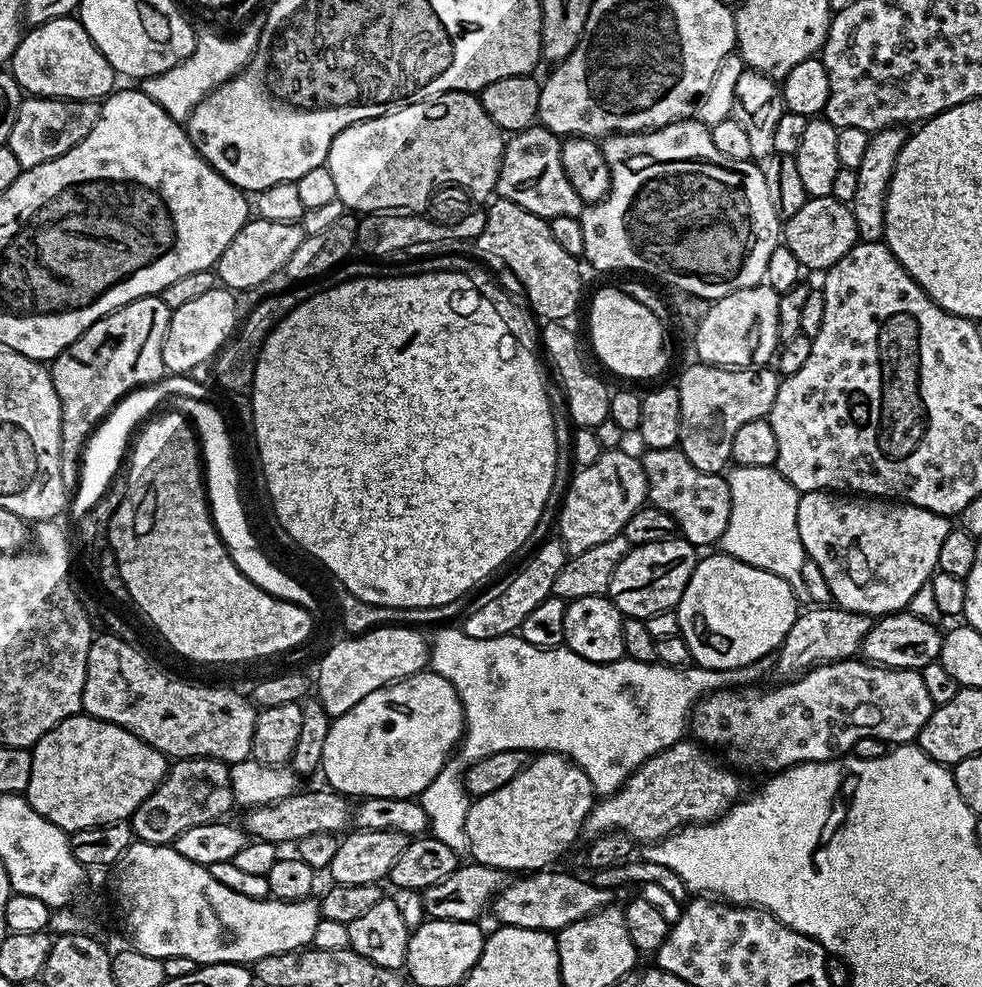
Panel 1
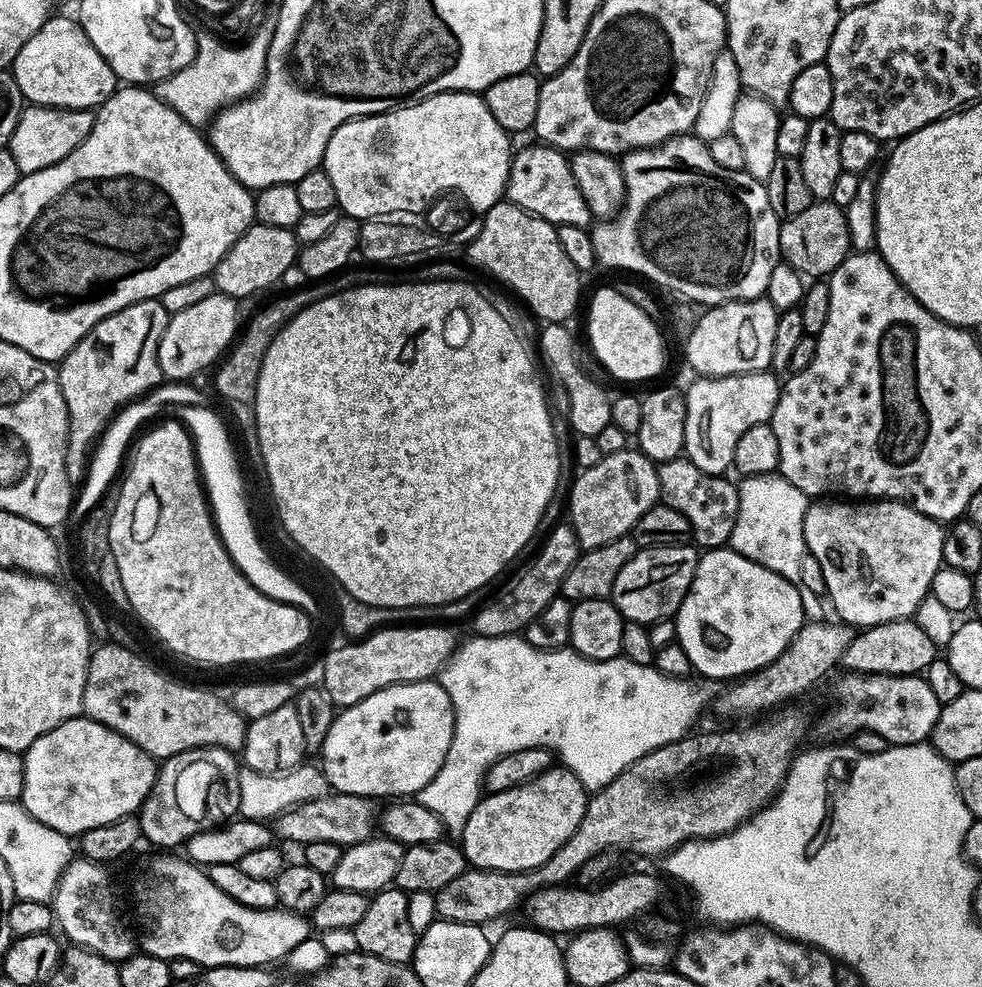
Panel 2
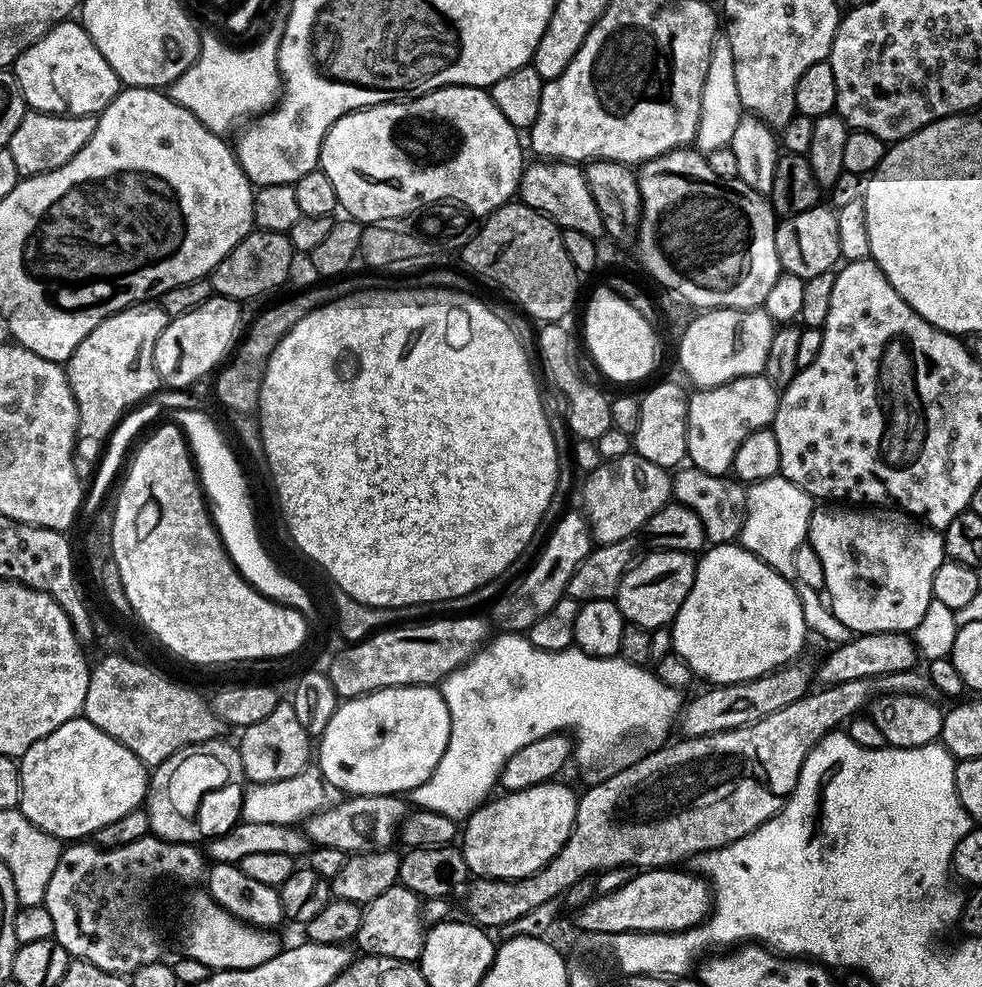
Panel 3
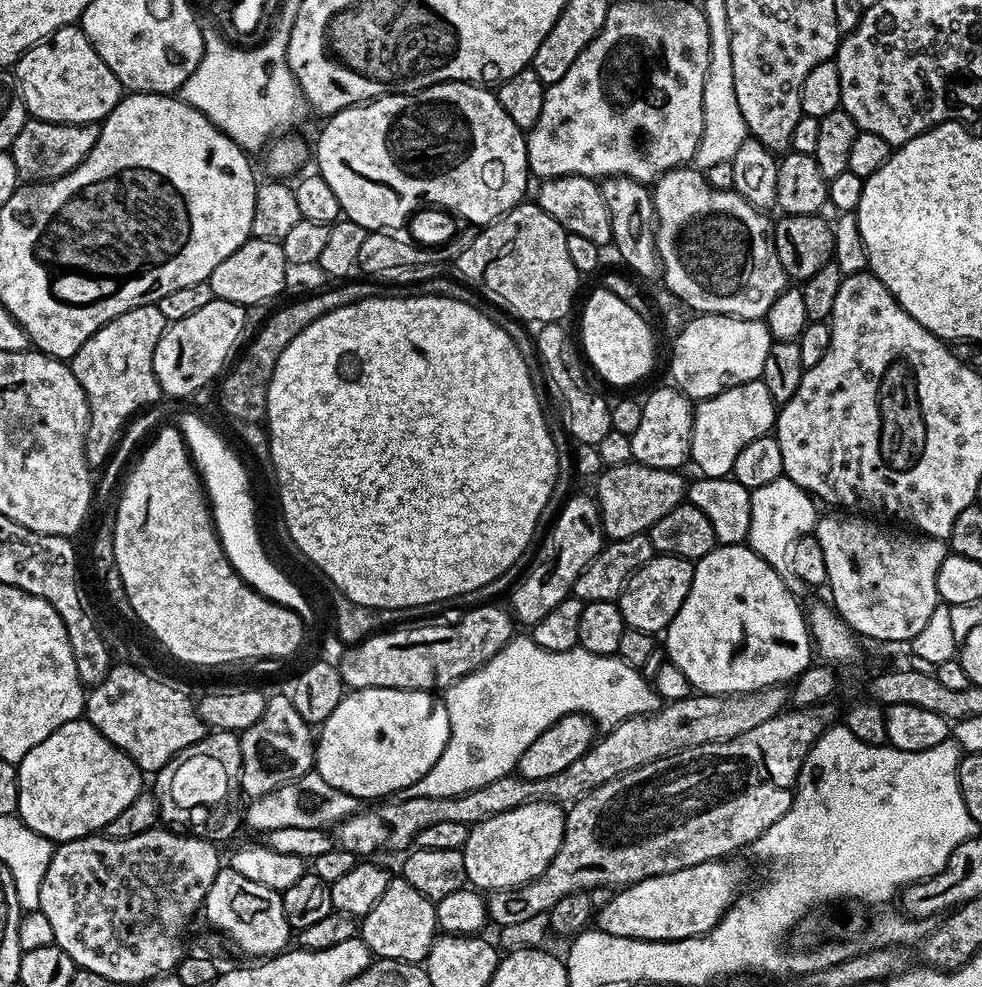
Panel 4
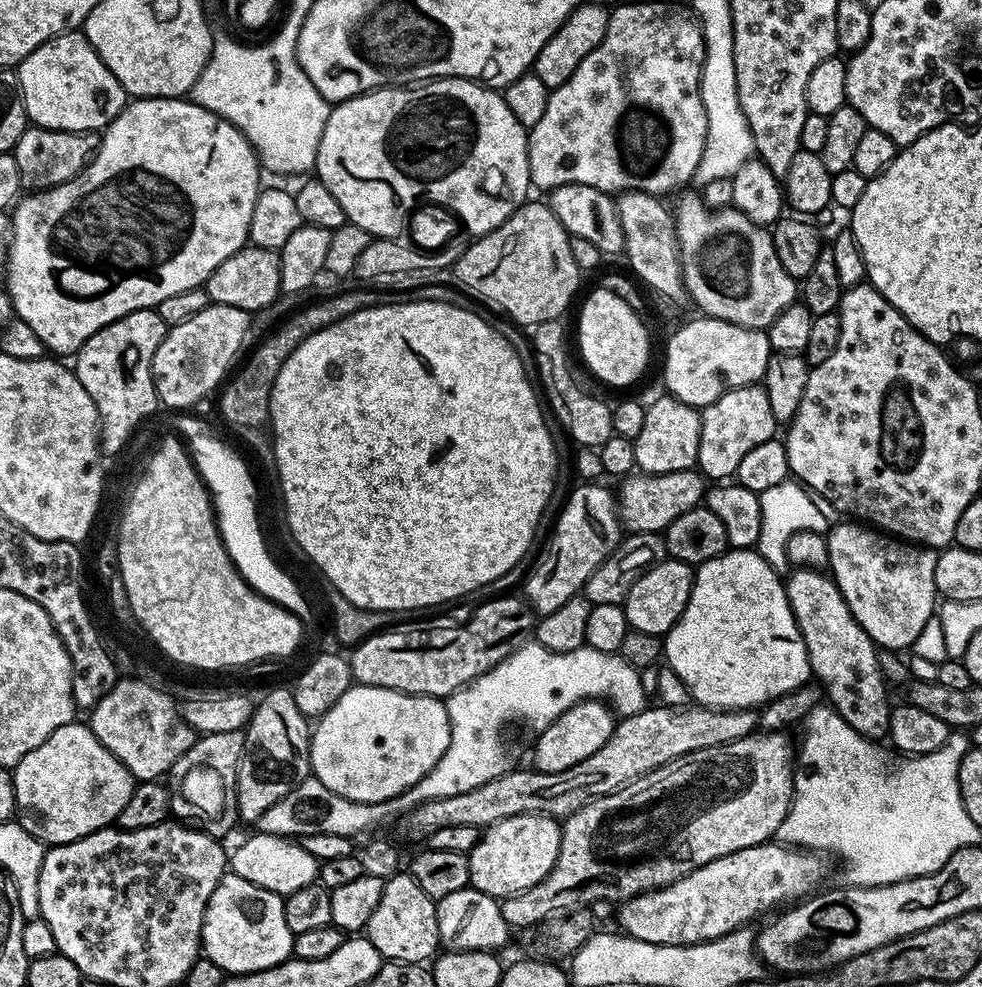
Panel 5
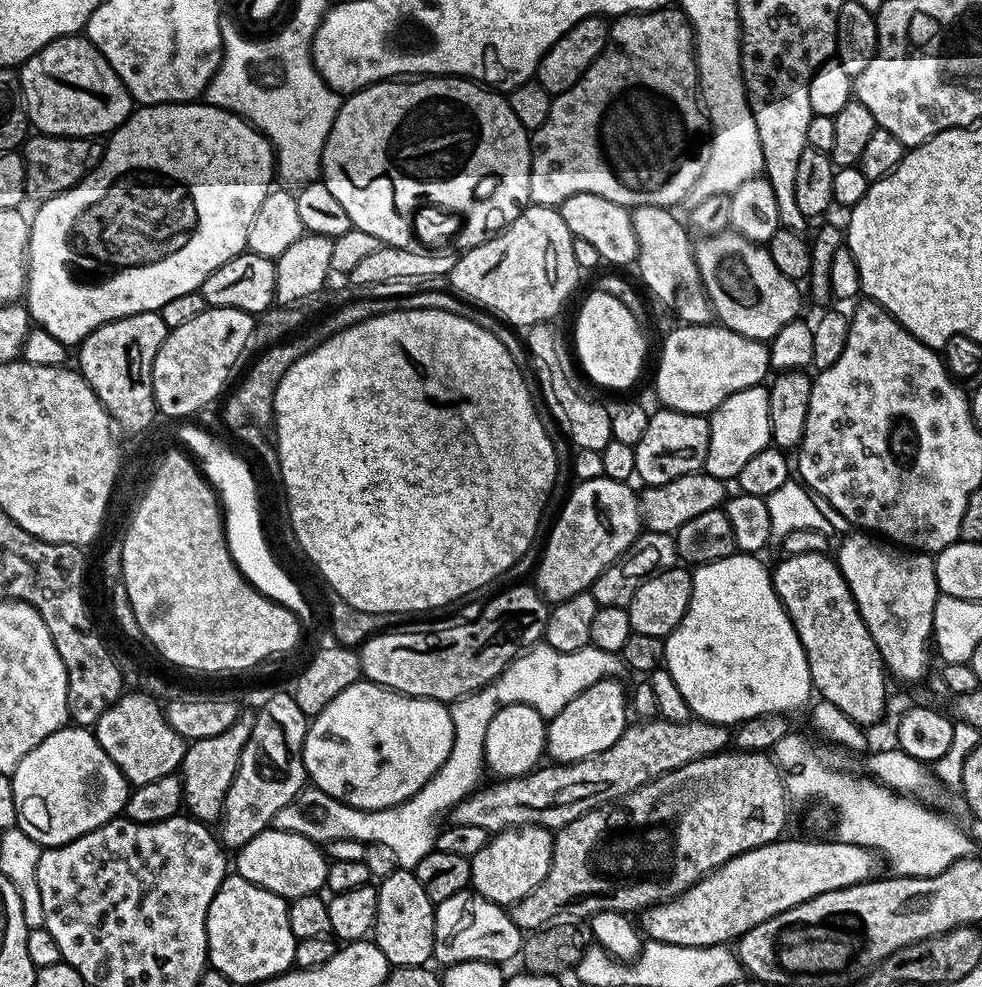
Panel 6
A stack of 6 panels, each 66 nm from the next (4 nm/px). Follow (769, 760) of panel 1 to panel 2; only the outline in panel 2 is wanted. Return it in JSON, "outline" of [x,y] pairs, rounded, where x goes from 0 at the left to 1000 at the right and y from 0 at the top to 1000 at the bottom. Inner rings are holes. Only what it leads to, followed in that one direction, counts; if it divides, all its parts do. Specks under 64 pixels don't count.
{"outline":[[[879,683],[856,684],[855,694],[851,701],[855,710],[835,729],[835,746],[839,752],[859,752],[874,742],[889,742],[898,744],[905,755],[940,754],[948,747],[951,732],[955,732],[958,713],[951,707],[951,699],[943,695],[940,684],[932,685],[881,685]]]}

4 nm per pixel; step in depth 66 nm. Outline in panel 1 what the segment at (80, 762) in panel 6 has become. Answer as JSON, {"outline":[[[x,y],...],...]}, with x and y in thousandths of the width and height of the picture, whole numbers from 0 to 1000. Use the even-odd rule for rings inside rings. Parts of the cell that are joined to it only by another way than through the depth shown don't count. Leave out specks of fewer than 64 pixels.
{"outline":[[[78,723],[53,738],[36,754],[32,764],[33,783],[26,807],[43,829],[69,845],[101,835],[114,835],[118,831],[130,831],[140,817],[166,792],[173,777],[166,762],[132,744],[132,740],[107,729],[97,729],[89,723]]]}

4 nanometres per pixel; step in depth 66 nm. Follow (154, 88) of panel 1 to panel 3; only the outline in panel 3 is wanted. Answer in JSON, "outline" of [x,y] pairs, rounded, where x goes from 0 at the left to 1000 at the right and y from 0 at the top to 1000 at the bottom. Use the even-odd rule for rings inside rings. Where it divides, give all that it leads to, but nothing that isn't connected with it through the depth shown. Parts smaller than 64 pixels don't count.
{"outline":[[[289,8],[279,17],[267,43],[257,49],[234,49],[223,35],[205,35],[202,59],[176,85],[171,86],[170,96],[181,107],[193,111],[193,116],[198,116],[206,128],[221,136],[232,136],[240,125],[243,127],[262,116],[274,112],[284,102],[287,92],[283,47],[292,17],[293,10]]]}

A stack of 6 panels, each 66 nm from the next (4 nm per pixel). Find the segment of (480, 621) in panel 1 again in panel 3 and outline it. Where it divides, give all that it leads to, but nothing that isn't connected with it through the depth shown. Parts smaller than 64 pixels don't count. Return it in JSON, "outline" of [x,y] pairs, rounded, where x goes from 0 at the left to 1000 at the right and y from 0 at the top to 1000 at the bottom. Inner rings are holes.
{"outline":[[[575,518],[570,528],[563,534],[558,548],[549,556],[550,564],[547,565],[546,572],[535,584],[527,585],[502,610],[499,628],[504,635],[505,632],[509,635],[506,637],[510,641],[537,641],[538,636],[544,634],[544,630],[548,630],[548,626],[556,623],[576,603],[580,582],[585,582],[585,578],[589,578],[589,569],[593,569],[593,565],[597,565],[597,561],[601,561],[605,554],[598,526],[590,518],[587,519]]]}

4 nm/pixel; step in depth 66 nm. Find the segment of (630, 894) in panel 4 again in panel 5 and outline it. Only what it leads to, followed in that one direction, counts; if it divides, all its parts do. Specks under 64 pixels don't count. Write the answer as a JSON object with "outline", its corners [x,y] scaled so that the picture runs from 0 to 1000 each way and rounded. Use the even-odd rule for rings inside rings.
{"outline":[[[783,853],[727,869],[719,877],[708,879],[703,886],[690,890],[690,894],[677,900],[667,900],[661,904],[651,904],[646,910],[634,913],[631,920],[630,943],[654,954],[666,954],[674,958],[695,958],[696,956],[714,956],[720,952],[729,952],[740,944],[759,939],[769,928],[785,922],[797,912],[811,914],[822,909],[827,900],[839,888],[840,868],[830,861],[820,861],[814,857],[803,857],[797,853]]]}

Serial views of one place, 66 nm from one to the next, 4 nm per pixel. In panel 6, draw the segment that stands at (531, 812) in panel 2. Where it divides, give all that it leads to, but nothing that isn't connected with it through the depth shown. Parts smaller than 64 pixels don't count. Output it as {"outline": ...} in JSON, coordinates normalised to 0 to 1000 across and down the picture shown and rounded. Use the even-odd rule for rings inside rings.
{"outline":[[[533,835],[504,844],[497,855],[479,869],[480,899],[504,916],[520,918],[527,915],[549,898],[552,890],[556,890],[562,872],[563,850],[563,844],[559,840],[547,835]]]}

